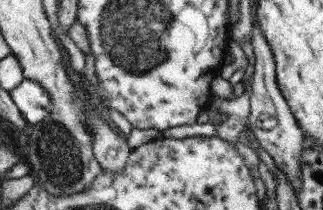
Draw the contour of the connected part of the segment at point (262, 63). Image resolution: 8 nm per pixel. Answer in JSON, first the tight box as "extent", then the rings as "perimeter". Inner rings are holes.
{"extent":[249,16,304,192],"perimeter":[[[252,16],[252,30],[250,32],[251,44],[256,54],[256,66],[252,78],[251,96],[250,96],[250,117],[249,125],[253,131],[254,137],[259,145],[272,158],[276,166],[280,167],[290,183],[293,185],[295,192],[301,188],[300,182],[300,165],[302,165],[302,143],[304,143],[304,131],[298,125],[296,118],[292,115],[290,107],[282,97],[276,83],[275,61],[268,40],[264,38],[264,32],[260,30],[256,16]]]}

